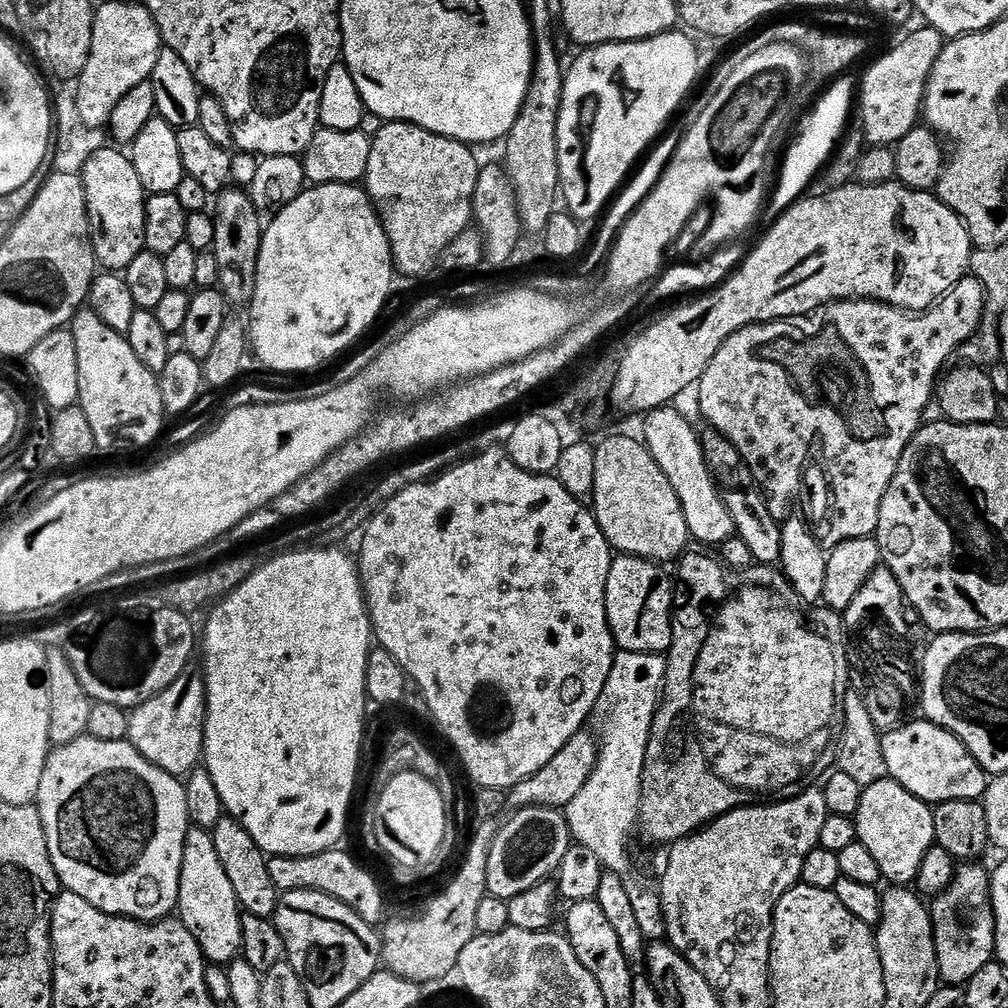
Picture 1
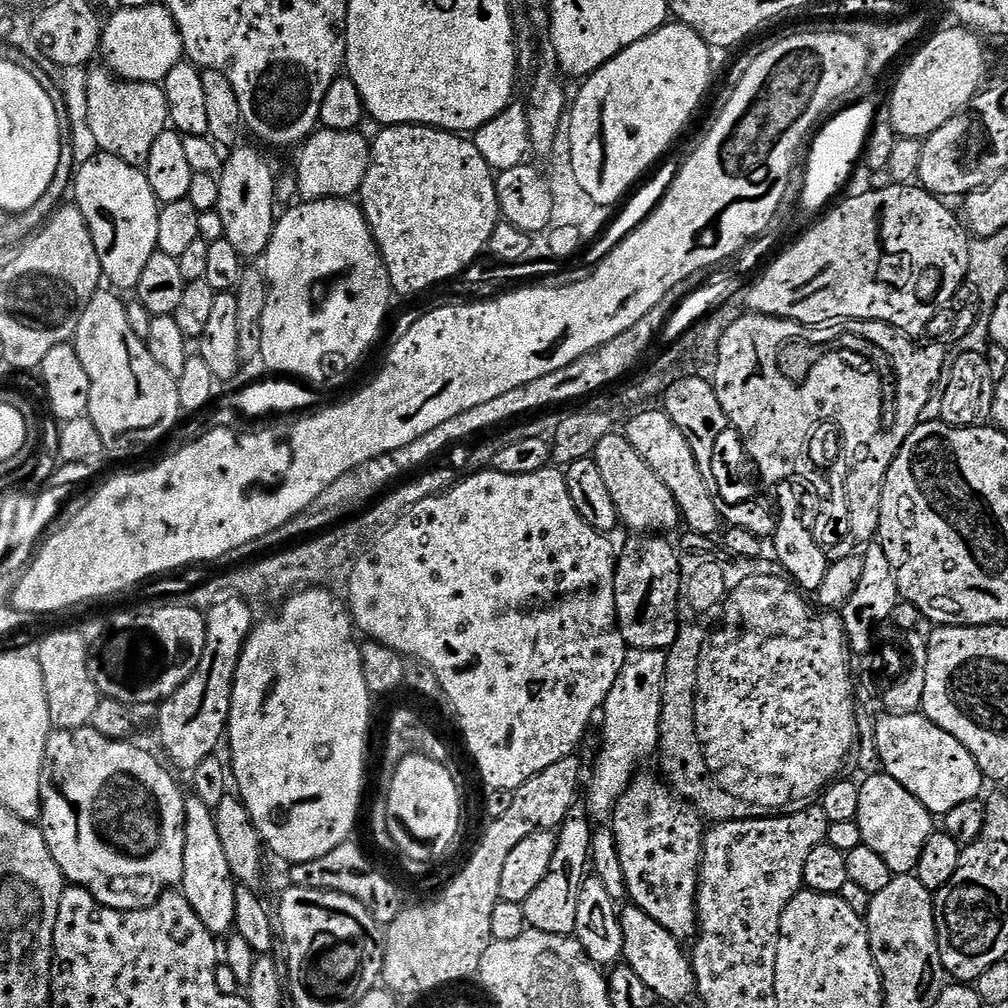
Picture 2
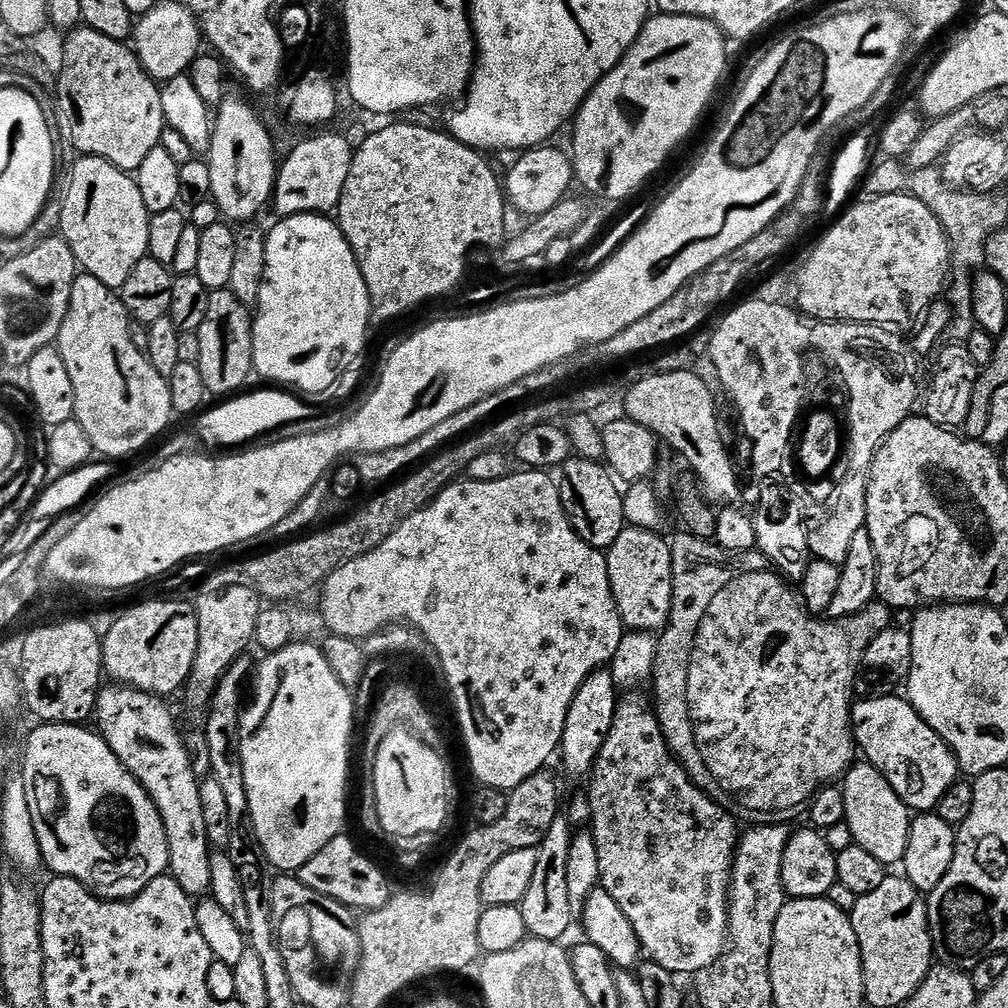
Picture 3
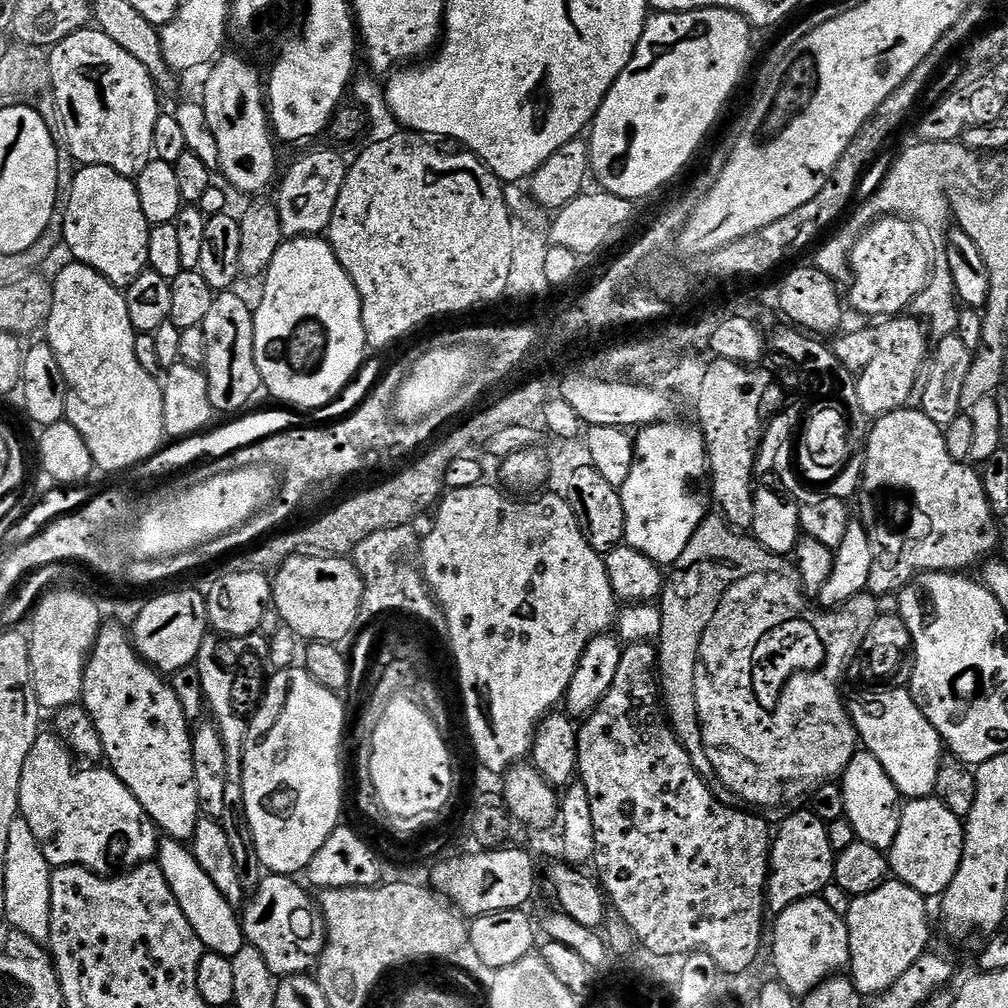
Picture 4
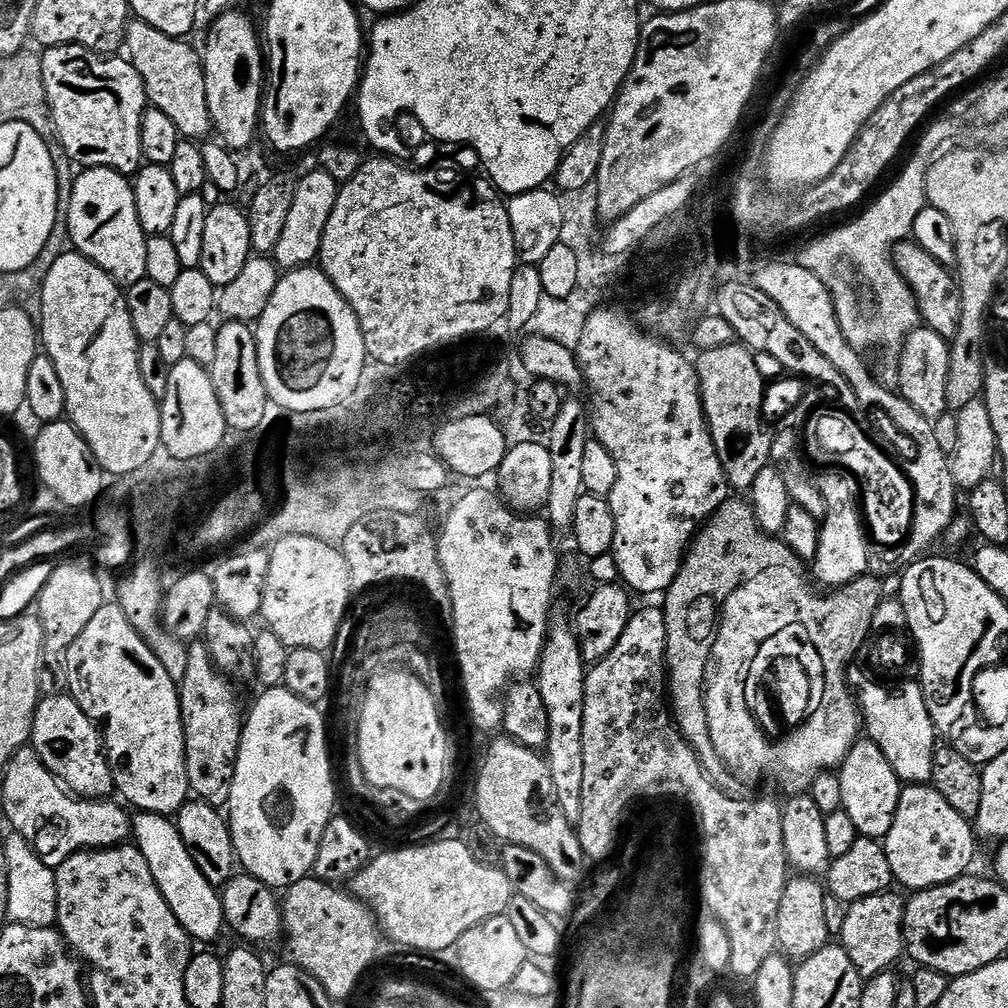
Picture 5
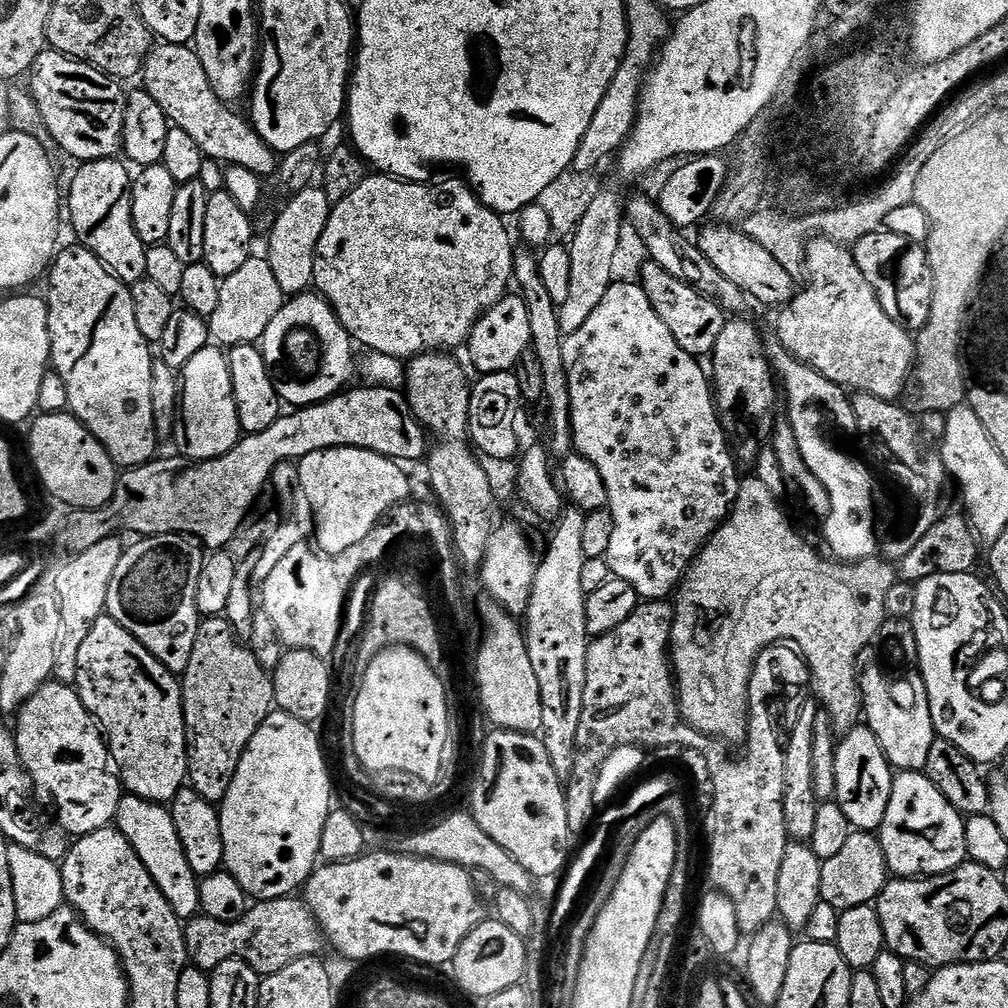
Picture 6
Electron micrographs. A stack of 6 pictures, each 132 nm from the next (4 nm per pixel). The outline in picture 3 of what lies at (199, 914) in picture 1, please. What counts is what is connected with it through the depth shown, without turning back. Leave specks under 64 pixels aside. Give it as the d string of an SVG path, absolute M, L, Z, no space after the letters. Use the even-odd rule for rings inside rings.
M104 686L96 700L98 731L130 772L140 780L158 806L168 838L168 867L186 895L200 898L211 889L213 845L208 843L206 818L202 816L200 780L192 769L192 753L180 737L176 720L165 701L131 686Z

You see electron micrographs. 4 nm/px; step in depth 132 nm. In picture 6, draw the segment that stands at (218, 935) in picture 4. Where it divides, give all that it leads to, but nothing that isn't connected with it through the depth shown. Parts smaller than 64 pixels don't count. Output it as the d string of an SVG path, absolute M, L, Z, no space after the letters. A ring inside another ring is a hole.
M124 794L118 802L114 824L130 842L130 846L134 846L138 858L142 858L142 866L146 866L150 878L154 878L158 890L162 890L166 902L170 902L174 914L184 922L197 915L201 911L200 880L194 870L190 870L190 862L186 862L186 850L178 838L171 811L152 800Z

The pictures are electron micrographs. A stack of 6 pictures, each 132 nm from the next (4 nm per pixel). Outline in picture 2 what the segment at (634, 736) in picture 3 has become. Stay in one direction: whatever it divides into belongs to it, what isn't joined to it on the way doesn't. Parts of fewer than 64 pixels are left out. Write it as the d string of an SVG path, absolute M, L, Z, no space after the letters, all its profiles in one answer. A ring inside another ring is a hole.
M636 774L628 781L627 788L617 797L611 809L610 835L615 844L616 858L624 880L624 892L632 899L629 901L654 922L662 925L665 931L671 932L677 938L684 938L684 935L688 931L691 933L694 928L694 904L690 899L690 889L698 874L702 828L696 825L697 813L690 810L689 805L681 800L663 779L653 776Z

